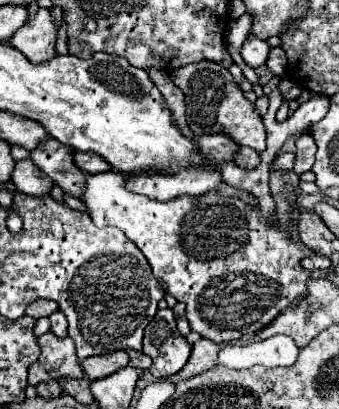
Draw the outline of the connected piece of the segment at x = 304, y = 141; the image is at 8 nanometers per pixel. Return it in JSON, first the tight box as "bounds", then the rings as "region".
{"bounds":[294,134,316,176],"region":[[[302,134],[296,140],[296,162],[294,162],[294,172],[300,176],[308,172],[314,166],[314,154],[316,154],[316,142],[312,136]]]}

